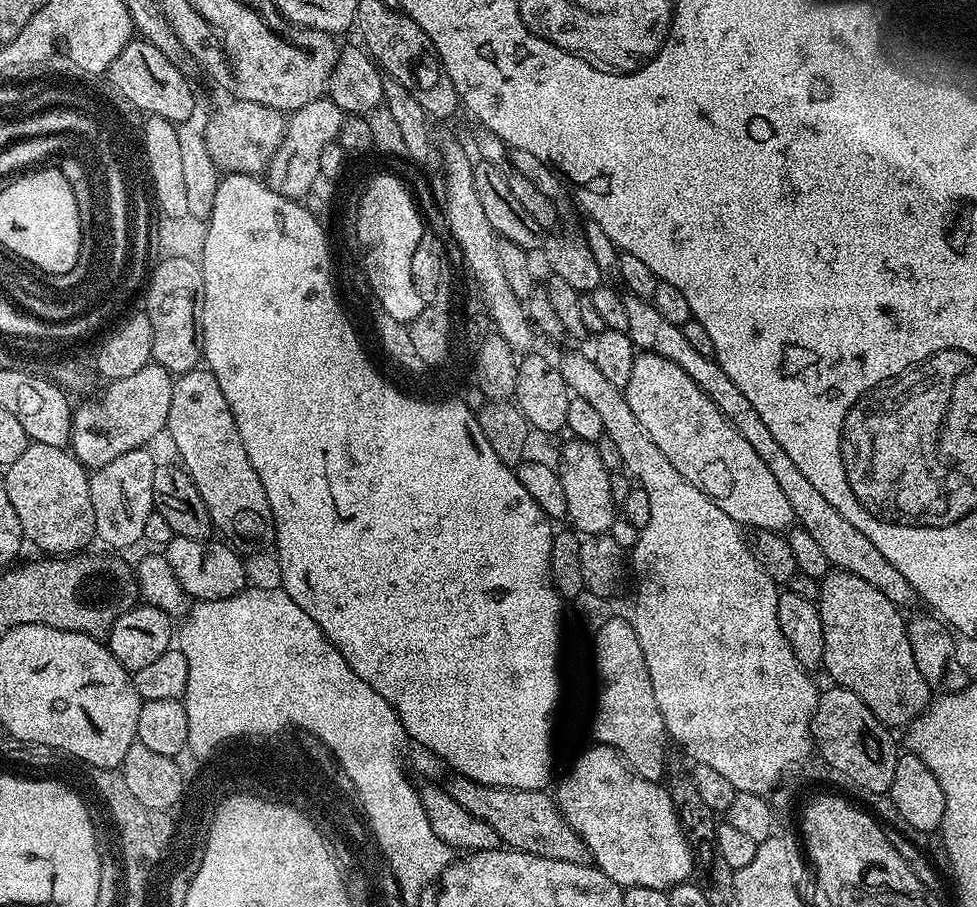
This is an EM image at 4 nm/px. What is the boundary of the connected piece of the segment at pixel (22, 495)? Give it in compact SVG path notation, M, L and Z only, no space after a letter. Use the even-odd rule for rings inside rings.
M33 441L29 443L25 453L18 460L10 464L4 472L6 478L6 492L10 504L18 515L25 539L31 542L41 553L50 556L68 556L83 551L96 536L94 522L94 504L90 499L89 473L83 464L65 448L48 446L45 443Z

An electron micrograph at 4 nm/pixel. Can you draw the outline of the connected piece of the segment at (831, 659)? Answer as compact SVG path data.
M839 570L829 571L828 575L820 581L820 599L818 601L820 609L820 617L822 618L822 634L824 635L824 663L822 665L823 671L828 671L828 676L833 685L850 690L854 694L858 694L858 698L862 698L862 702L866 702L866 706L873 712L873 714L880 719L881 722L889 729L897 730L903 729L905 726L912 723L913 720L919 718L923 714L925 708L930 703L930 689L919 673L918 665L914 660L914 653L911 650L910 638L908 637L908 626L906 623L906 616L903 616L901 609L894 603L890 602L890 598L886 598L886 594L882 594L882 590L874 590L874 586L870 586L870 582L865 582L863 578L858 578L849 572L841 572Z

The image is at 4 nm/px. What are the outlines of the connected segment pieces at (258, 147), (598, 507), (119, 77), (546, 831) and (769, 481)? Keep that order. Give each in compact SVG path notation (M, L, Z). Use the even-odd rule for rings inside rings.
M233 99L228 103L232 104L218 110L216 108L205 126L204 136L210 158L216 163L218 169L228 174L234 172L263 173L274 158L284 137L285 113L274 110L270 106L262 106L258 102Z
M572 438L559 449L558 453L560 453L558 475L562 482L562 490L566 494L567 523L572 523L573 525L569 525L585 537L607 533L618 518L618 505L610 498L609 472L598 456L595 443Z
M133 38L128 41L122 54L114 58L106 73L106 79L138 113L160 116L177 125L186 122L198 104L197 98L192 97L192 88L188 85L187 78L180 72L183 72L181 65L162 54L158 46L143 38Z
M459 774L451 778L453 780L447 782L446 789L454 802L470 810L474 818L482 818L482 822L489 824L501 845L542 858L554 858L558 862L589 863L586 842L582 842L574 826L570 826L555 799L547 791L518 790L515 787L491 788Z
M653 352L637 355L630 370L630 382L623 388L634 418L642 422L642 430L654 438L654 446L670 458L674 470L686 478L702 494L709 496L736 524L745 529L769 528L783 533L794 524L792 507L778 487L774 474L766 470L766 462L754 454L754 446L734 430L734 426L714 406L714 402L682 370Z

